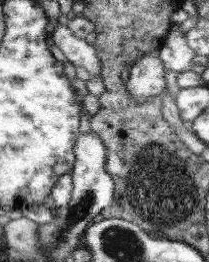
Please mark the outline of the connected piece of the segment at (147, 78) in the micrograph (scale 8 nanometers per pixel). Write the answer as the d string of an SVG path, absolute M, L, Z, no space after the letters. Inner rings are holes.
M161 49L147 52L140 57L133 64L127 81L131 95L139 103L145 103L155 96L160 97L168 88L166 69L167 66L161 57Z

